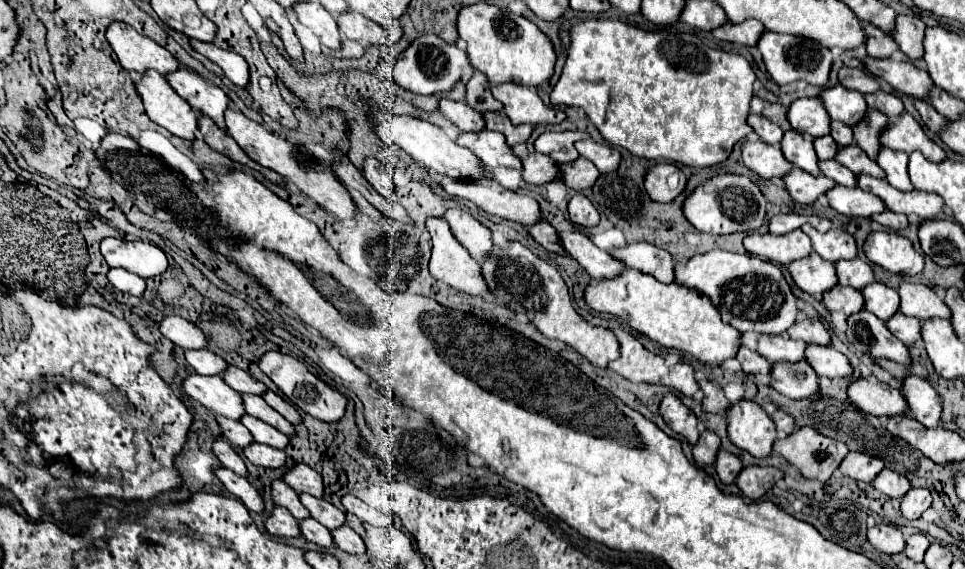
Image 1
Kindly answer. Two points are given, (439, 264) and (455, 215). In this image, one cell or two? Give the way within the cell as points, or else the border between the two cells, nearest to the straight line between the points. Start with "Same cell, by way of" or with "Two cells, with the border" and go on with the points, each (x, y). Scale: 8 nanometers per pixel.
Two cells, with the border (443, 218), (450, 224), (450, 229), (455, 238), (481, 264)

